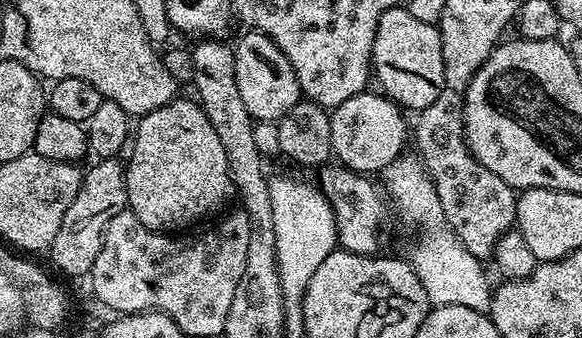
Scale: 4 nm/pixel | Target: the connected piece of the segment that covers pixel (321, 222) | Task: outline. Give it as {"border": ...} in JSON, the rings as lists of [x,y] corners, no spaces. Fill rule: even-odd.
{"border":[[[273,176],[269,178],[269,191],[271,213],[275,216],[275,256],[279,284],[285,297],[285,313],[297,316],[301,313],[301,298],[307,292],[307,284],[311,276],[315,276],[315,268],[319,268],[338,245],[335,216],[329,201],[316,185]]]}

